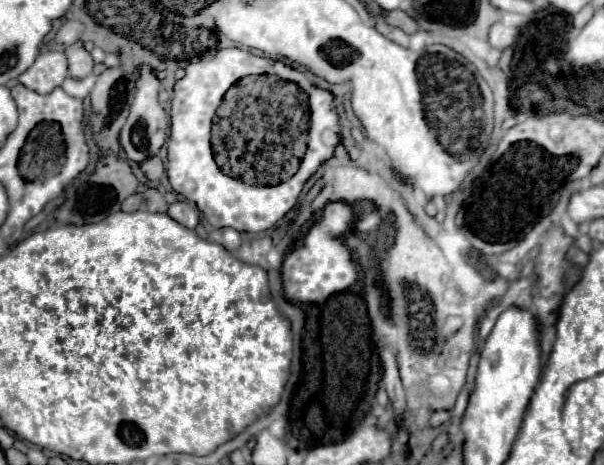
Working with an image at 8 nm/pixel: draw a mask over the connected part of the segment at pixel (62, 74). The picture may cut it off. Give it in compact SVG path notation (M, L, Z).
M47 50L19 76L19 82L37 94L49 94L67 78L67 58L63 52Z

